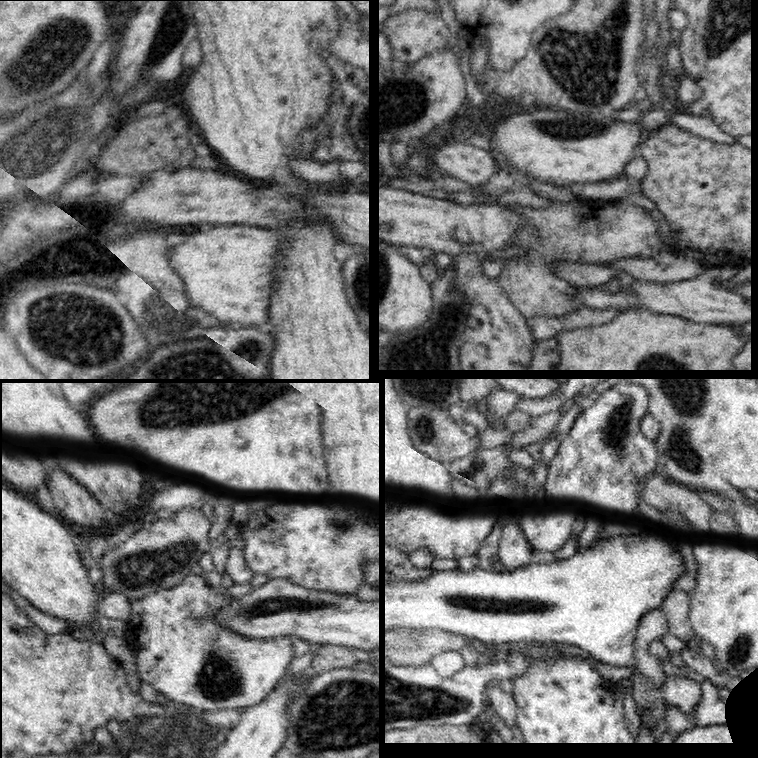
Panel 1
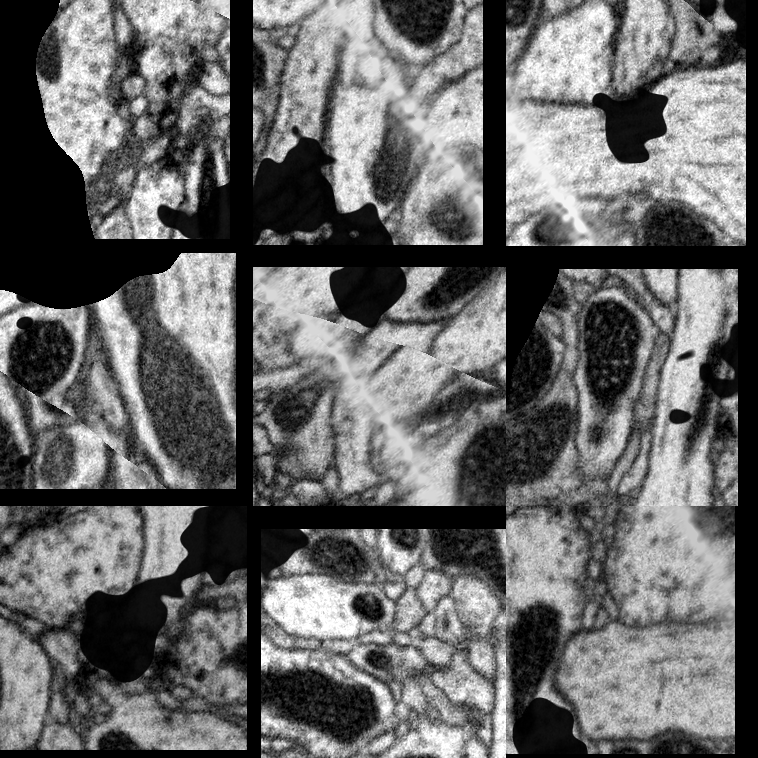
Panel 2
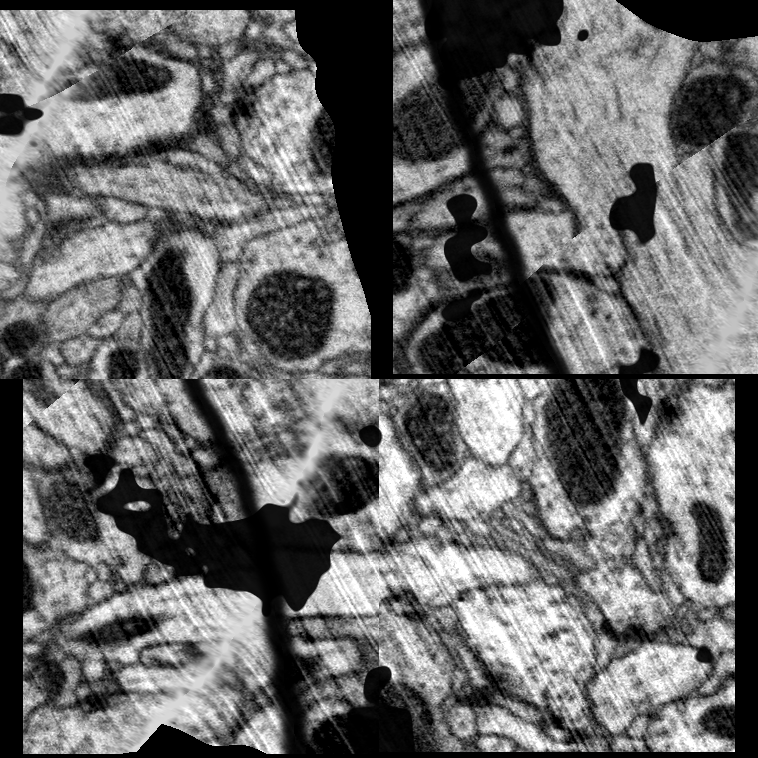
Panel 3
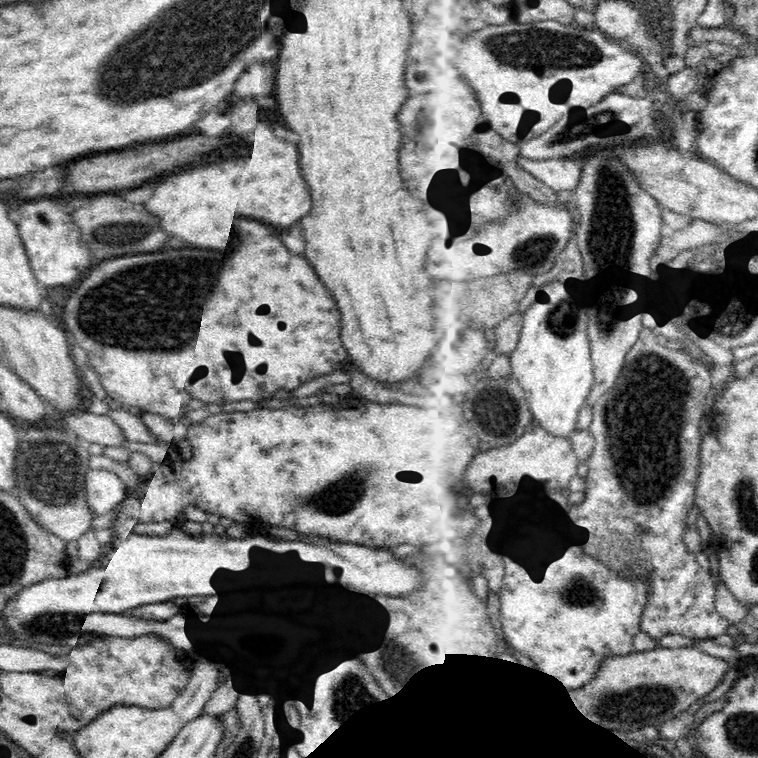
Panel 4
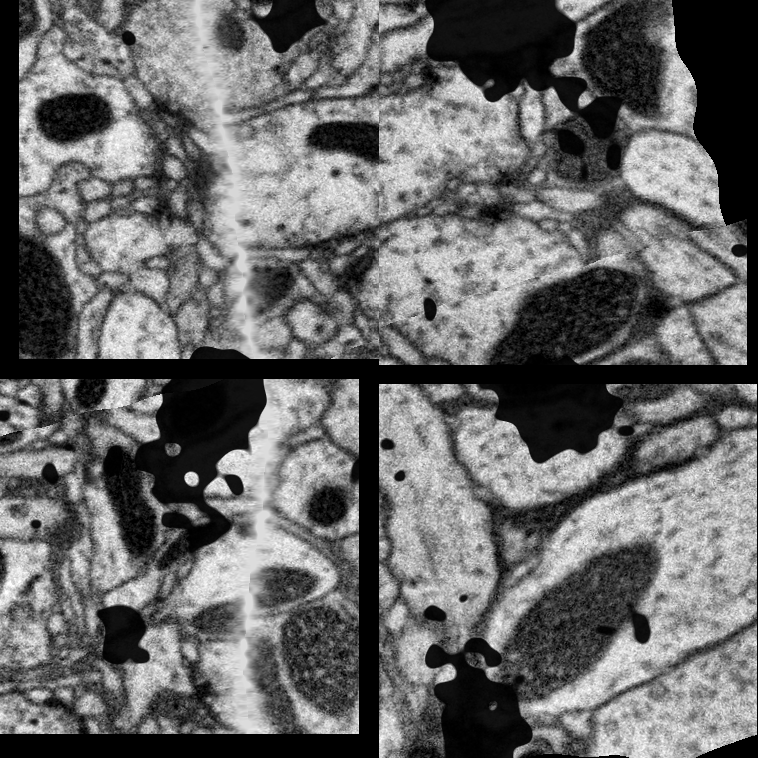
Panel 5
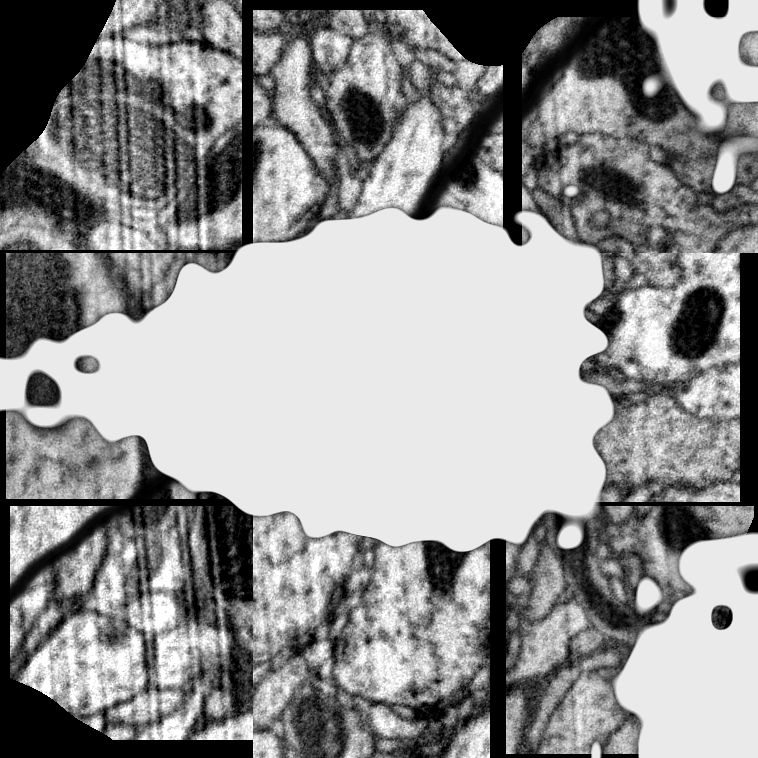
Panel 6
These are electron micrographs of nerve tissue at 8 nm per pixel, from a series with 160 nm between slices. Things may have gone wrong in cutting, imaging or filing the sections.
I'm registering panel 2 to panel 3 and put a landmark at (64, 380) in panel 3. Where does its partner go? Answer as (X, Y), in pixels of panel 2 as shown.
(483, 405)

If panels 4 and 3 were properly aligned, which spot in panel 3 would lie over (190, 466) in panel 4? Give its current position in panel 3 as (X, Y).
(198, 511)

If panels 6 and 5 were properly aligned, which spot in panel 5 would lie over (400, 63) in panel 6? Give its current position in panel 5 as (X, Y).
(74, 563)

